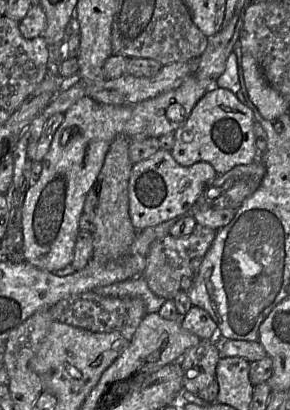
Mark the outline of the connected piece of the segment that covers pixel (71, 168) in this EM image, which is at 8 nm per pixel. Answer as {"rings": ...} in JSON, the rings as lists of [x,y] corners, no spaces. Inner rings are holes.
{"rings":[[[191,74],[179,87],[138,103],[101,104],[84,96],[73,104],[64,113],[64,120],[42,160],[39,179],[26,193],[22,207],[25,262],[52,273],[70,265],[86,196],[95,187],[113,140],[119,135],[144,139],[174,133],[184,126],[195,105],[213,85],[212,80],[199,80]],[[66,129],[70,130],[70,140],[62,145],[61,137]]]}

